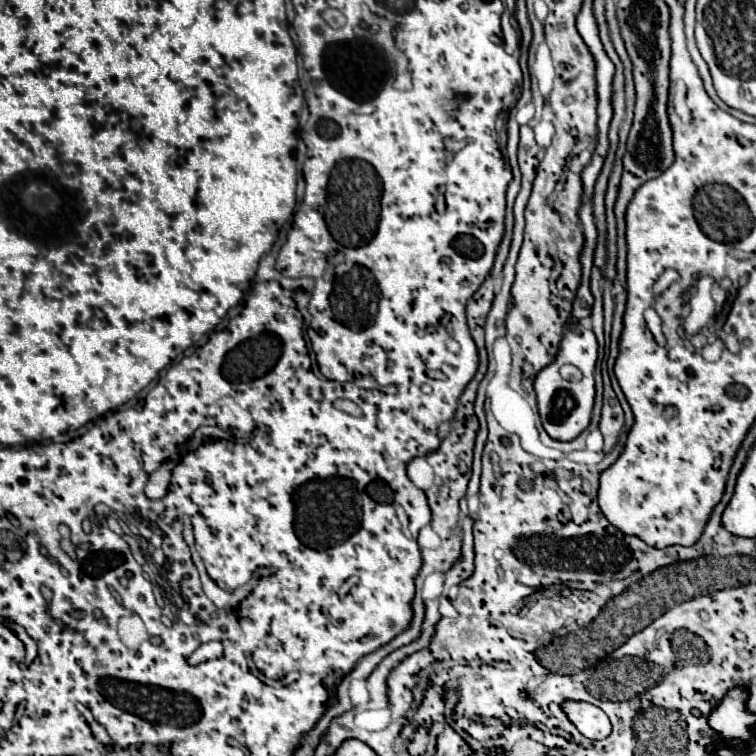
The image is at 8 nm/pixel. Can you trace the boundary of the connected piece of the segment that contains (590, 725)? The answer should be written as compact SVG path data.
M567 702L565 706L569 720L579 732L591 740L603 740L611 734L611 722L603 710L585 702Z

